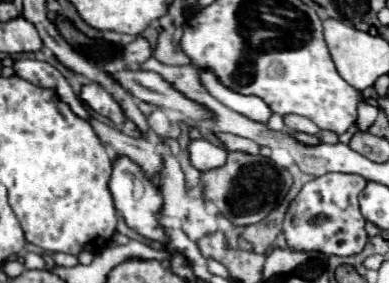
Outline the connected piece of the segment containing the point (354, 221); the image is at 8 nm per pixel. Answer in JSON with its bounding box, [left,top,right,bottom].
[283,173,367,255]

